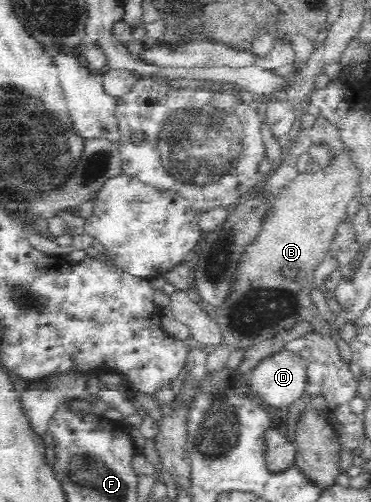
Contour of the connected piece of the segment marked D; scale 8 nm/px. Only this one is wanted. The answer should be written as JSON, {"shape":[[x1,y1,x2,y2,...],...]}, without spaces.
{"shape":[[283,347,268,357,261,359,252,369,249,390,262,403,270,407,286,407,300,400,305,393,308,364,300,354,288,351]]}

